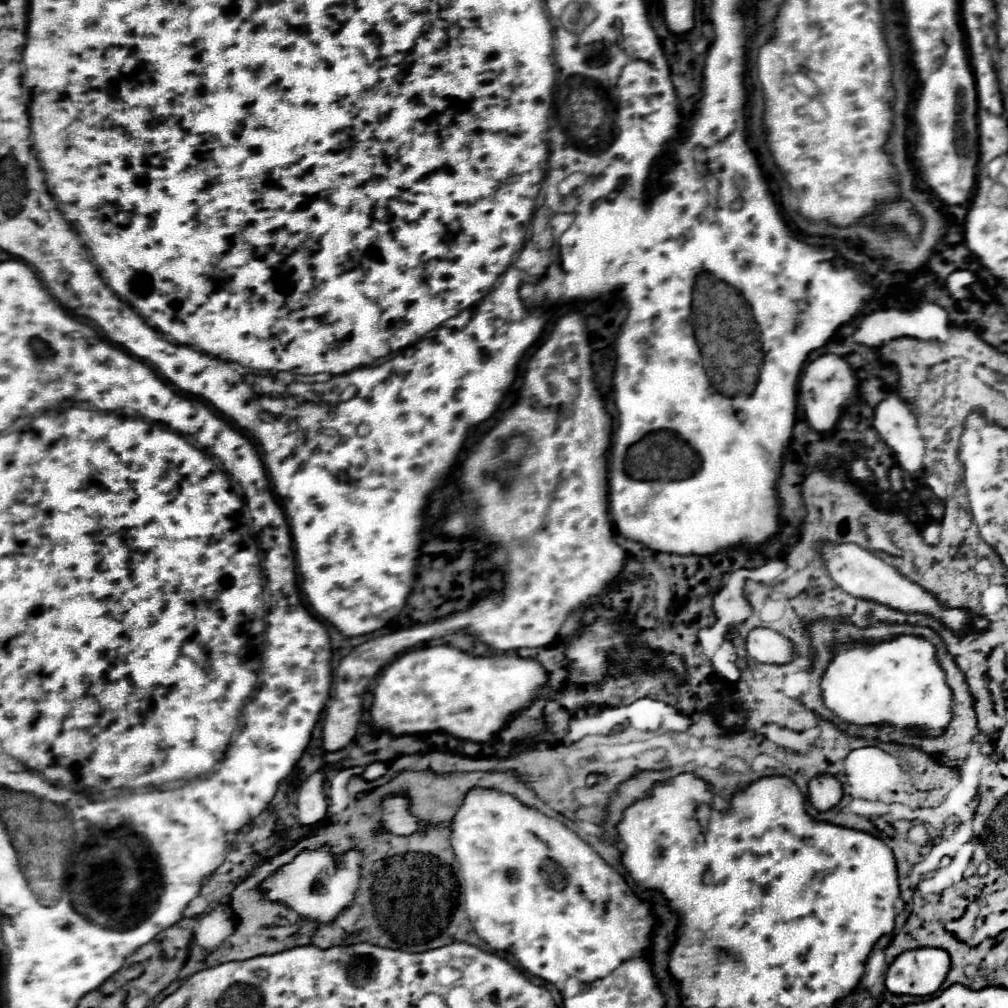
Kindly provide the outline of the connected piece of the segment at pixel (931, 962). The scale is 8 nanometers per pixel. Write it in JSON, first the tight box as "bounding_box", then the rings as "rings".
{"bounding_box":[885,948,949,996],"rings":[[[915,948],[899,954],[885,974],[891,994],[929,996],[939,990],[949,972],[949,954],[939,948]]]}

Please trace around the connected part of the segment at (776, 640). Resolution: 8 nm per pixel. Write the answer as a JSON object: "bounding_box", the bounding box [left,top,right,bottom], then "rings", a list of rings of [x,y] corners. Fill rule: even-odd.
{"bounding_box":[747,628,795,664],"rings":[[[769,628],[751,630],[747,636],[747,652],[763,664],[789,664],[795,658],[795,644]]]}

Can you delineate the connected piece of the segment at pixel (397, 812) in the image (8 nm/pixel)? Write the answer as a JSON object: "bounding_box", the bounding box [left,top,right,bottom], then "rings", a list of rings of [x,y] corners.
{"bounding_box":[383,796,417,836],"rings":[[[391,796],[383,802],[383,828],[399,834],[399,836],[407,836],[413,834],[417,830],[417,820],[409,814],[407,810],[409,800],[403,796]]]}

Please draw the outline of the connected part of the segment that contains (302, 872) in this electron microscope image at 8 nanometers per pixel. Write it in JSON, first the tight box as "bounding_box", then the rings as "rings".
{"bounding_box":[261,848,361,922],"rings":[[[327,848],[315,850],[315,852],[301,852],[295,858],[295,862],[283,866],[275,876],[271,876],[261,886],[267,890],[267,896],[271,900],[289,904],[301,916],[307,916],[319,922],[331,922],[345,906],[351,904],[357,892],[359,864],[361,864],[361,856],[357,852],[347,852],[343,856],[343,868],[337,868]]]}

